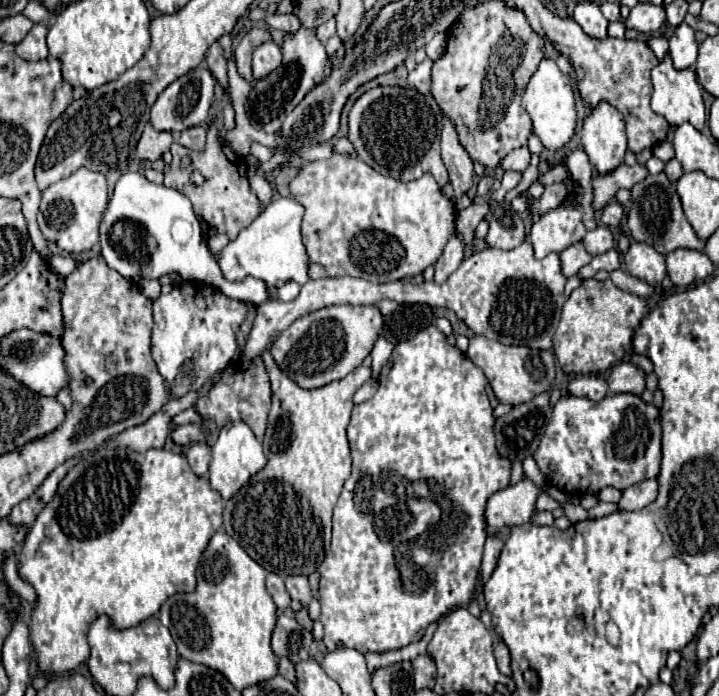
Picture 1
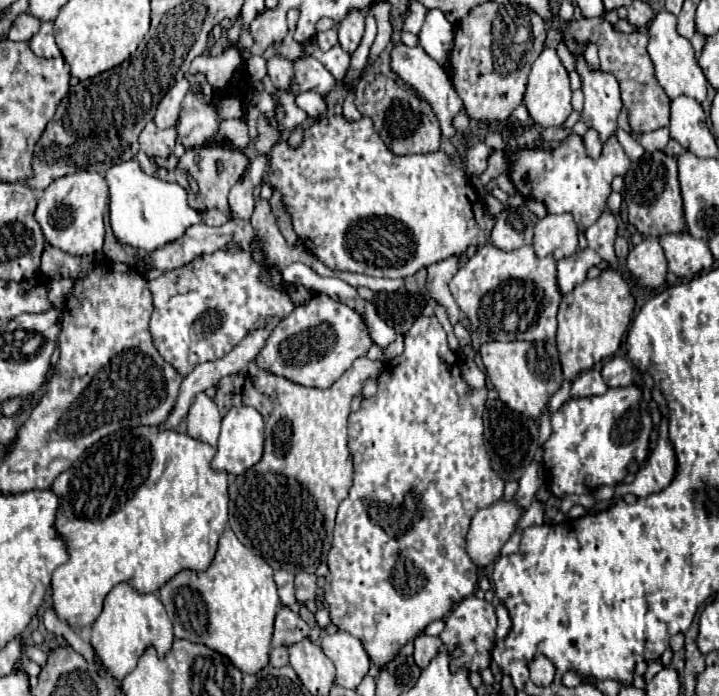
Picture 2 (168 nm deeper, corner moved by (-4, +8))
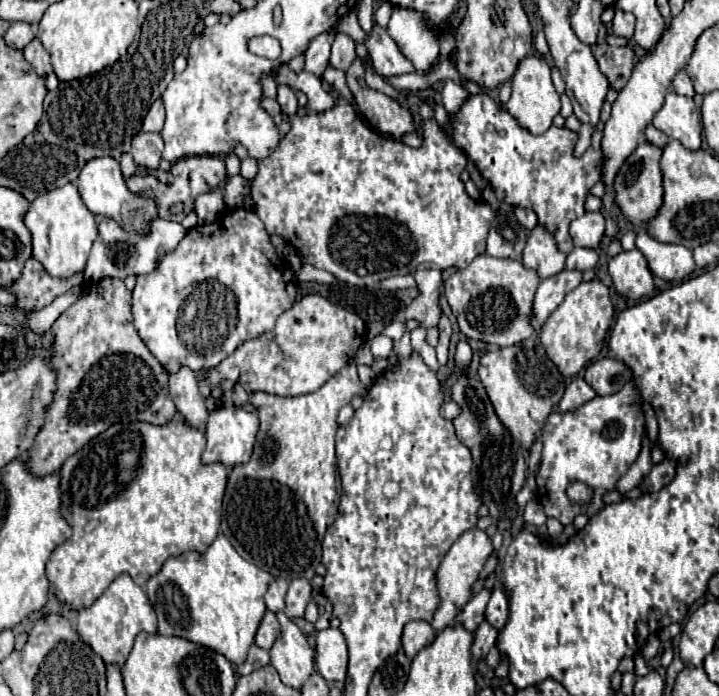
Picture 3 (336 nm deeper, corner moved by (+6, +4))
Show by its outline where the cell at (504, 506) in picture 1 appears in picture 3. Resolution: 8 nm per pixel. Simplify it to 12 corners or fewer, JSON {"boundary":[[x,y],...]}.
{"boundary":[[464,532],[436,570],[440,602],[432,618],[444,630],[474,596],[492,542]]}

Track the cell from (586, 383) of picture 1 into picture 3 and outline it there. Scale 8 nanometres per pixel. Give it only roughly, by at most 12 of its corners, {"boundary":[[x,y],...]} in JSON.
{"boundary":[[576,376],[564,392],[560,412],[576,410],[596,392]]}

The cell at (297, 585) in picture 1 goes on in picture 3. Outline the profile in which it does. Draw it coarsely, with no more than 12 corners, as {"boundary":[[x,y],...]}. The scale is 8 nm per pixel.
{"boundary":[[306,578],[290,582],[284,614],[304,616],[312,600],[312,586]]}

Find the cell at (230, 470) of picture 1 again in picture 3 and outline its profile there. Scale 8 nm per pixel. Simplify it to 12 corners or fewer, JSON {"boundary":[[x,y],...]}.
{"boundary":[[238,406],[210,412],[204,464],[250,460],[258,414]]}

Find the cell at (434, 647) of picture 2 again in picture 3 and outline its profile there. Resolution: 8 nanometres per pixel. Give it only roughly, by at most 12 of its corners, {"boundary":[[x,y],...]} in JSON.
{"boundary":[[412,620],[402,630],[402,648],[414,658],[432,644],[436,630],[424,620]]}

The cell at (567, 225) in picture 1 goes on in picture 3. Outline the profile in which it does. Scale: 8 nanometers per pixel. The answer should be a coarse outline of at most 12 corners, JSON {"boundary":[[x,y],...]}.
{"boundary":[[538,224],[530,232],[524,268],[540,280],[562,272],[566,254]]}

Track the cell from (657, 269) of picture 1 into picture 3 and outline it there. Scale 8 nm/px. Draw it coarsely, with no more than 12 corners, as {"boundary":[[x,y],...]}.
{"boundary":[[640,250],[608,262],[614,288],[624,298],[654,292],[654,276]]}

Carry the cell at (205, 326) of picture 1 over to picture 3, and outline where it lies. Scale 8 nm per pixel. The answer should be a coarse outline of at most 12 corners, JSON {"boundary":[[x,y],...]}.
{"boundary":[[244,206],[136,276],[134,328],[168,372],[220,364],[294,302]]}

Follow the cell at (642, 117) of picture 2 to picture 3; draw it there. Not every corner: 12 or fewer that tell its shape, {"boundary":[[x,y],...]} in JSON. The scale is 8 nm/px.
{"boundary":[[596,44],[594,56],[610,86],[620,90],[632,74],[630,46]]}

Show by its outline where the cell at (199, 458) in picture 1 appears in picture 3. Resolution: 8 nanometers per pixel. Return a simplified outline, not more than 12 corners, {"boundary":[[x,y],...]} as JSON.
{"boundary":[[182,366],[170,374],[170,398],[178,412],[204,428],[208,410],[196,374]]}

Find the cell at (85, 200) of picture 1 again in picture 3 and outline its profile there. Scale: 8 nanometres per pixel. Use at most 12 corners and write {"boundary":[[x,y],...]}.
{"boundary":[[76,184],[38,196],[24,218],[48,276],[84,270],[96,216]]}

